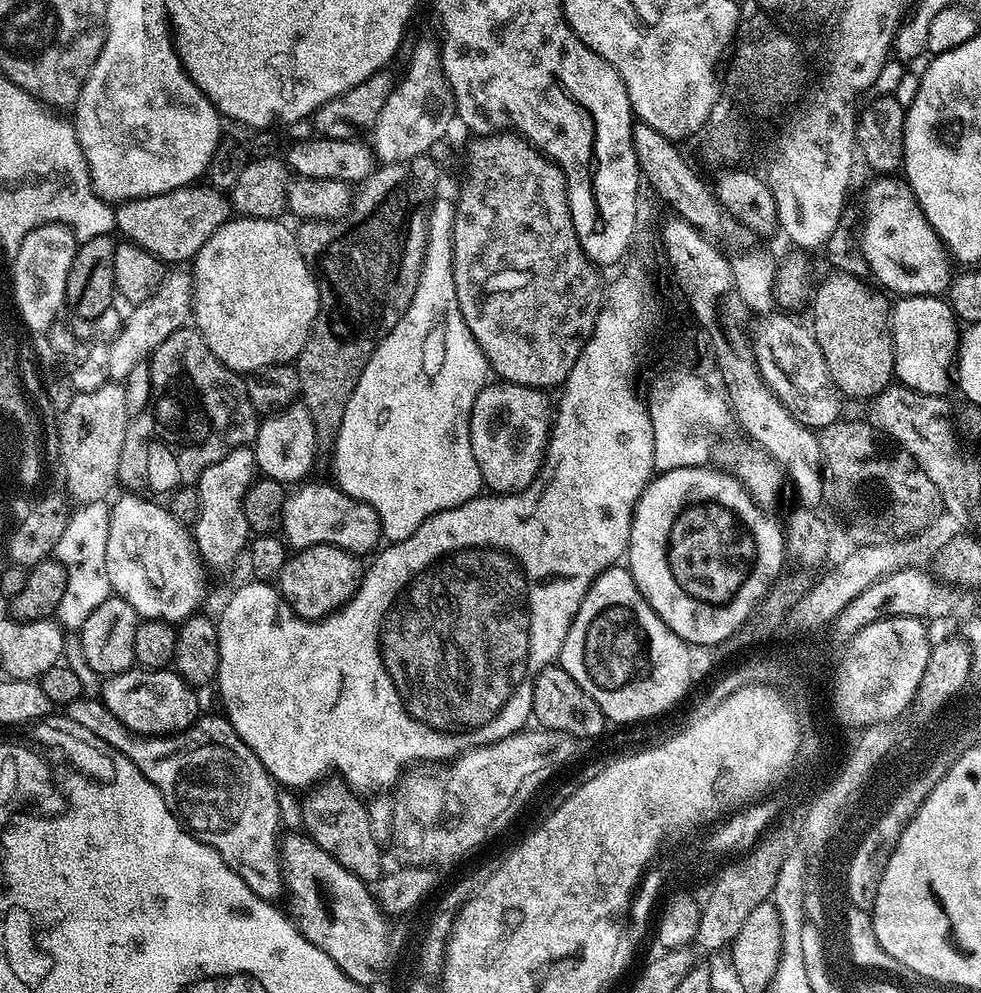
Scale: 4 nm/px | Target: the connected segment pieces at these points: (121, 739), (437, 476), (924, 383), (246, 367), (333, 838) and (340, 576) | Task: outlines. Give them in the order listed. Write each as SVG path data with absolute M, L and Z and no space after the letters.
M81 695L67 704L66 712L81 733L130 758L130 762L134 762L134 766L138 766L138 770L142 770L142 774L146 774L146 778L150 778L150 782L158 786L158 794L162 794L168 809L191 832L192 837L216 851L222 862L226 862L226 866L230 866L230 870L234 870L234 874L238 874L238 878L242 878L242 882L246 882L246 886L250 886L254 894L269 902L275 901L279 892L281 895L282 873L278 851L278 837L281 835L280 796L276 793L278 785L268 775L262 762L258 762L250 746L246 746L242 738L238 738L227 716L201 715L186 731L177 732L175 736L139 737L122 726L122 722L118 722L114 714L110 714L103 699Z
M443 194L437 195L430 204L428 245L424 248L424 269L420 271L420 281L414 290L414 298L410 302L406 314L402 314L398 326L394 326L394 330L390 330L390 334L386 334L386 338L382 338L380 345L373 350L370 362L366 362L366 366L362 370L362 378L358 378L358 386L354 386L354 394L350 394L350 402L346 402L346 414L342 414L342 426L334 445L334 453L336 452L335 483L340 491L347 496L374 506L384 531L383 539L388 542L410 538L410 534L414 534L414 530L418 530L418 526L422 526L422 522L426 522L426 518L430 518L442 510L462 506L466 502L476 499L482 492L484 479L478 470L478 462L474 462L474 450L470 446L468 423L472 417L474 402L478 398L478 394L489 383L490 369L487 358L482 354L474 334L470 334L470 326L466 326L466 318L462 318L462 310L458 306L456 283L452 277L452 227L455 221L455 203L451 199L447 200Z
M905 296L897 299L890 308L890 331L894 350L894 376L901 380L903 387L924 396L947 397L954 388L954 365L958 360L961 329L958 327L951 303L940 296Z
M253 216L230 218L205 242L202 250L198 250L198 254L194 258L194 263L191 265L191 267L193 266L190 283L192 286L194 327L196 331L202 334L206 346L210 346L214 358L218 358L218 362L225 364L232 372L251 374L262 370L266 366L286 364L295 361L302 350L302 346L306 346L306 338L312 332L316 315L320 309L320 285L317 277L314 275L313 269L312 272L308 269L311 268L309 261L304 260L302 254L298 254L295 231L291 227L287 228L286 225L280 223L284 222L281 222L279 219L263 220L262 218L254 218Z
M324 778L303 793L304 801L300 804L300 820L304 823L303 831L315 844L322 846L330 858L334 858L350 874L359 880L371 882L381 877L381 845L370 834L370 818L367 816L365 801L359 800L357 793L343 779Z
M312 544L289 555L278 577L280 596L304 620L323 620L352 601L366 571L361 557L333 544Z

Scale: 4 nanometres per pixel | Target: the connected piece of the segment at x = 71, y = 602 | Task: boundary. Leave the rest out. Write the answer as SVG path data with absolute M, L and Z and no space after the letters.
M94 500L89 508L76 512L62 532L53 552L66 572L66 590L56 607L55 619L61 627L78 630L90 616L112 595L112 583L106 569L106 543L109 538L111 505L105 500Z

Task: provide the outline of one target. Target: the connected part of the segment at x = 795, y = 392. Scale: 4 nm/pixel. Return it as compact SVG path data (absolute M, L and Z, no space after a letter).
M784 312L763 315L750 336L754 360L771 391L796 421L811 430L825 428L839 419L839 393L829 378L826 360L811 329Z

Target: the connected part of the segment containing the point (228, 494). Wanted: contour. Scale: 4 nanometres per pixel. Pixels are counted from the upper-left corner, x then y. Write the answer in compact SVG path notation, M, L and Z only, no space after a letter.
M241 446L227 452L201 474L198 481L200 513L194 525L194 539L196 550L205 565L212 567L213 564L220 568L223 564L232 564L239 558L240 551L249 547L250 529L244 513L244 499L257 472L255 451Z

